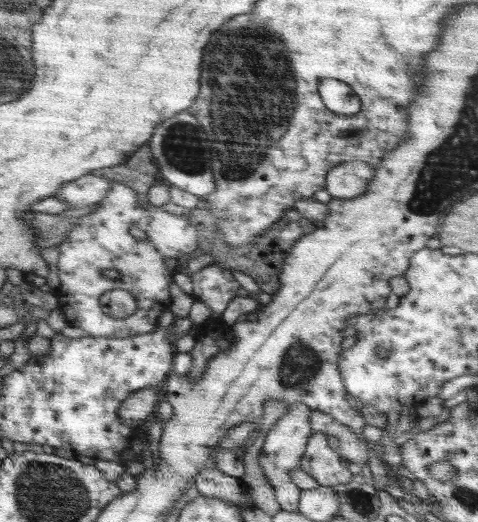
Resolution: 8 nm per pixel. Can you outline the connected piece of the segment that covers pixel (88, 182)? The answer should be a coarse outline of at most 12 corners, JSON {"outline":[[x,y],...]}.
{"outline":[[94,174],[66,183],[54,195],[68,209],[98,204],[113,187]]}

